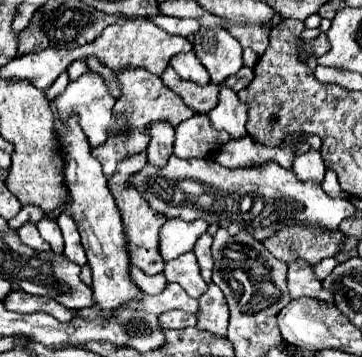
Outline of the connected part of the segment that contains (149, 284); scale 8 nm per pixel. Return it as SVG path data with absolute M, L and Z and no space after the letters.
M133 265L130 268L130 277L144 293L148 294L159 294L167 284L163 274L149 276Z

